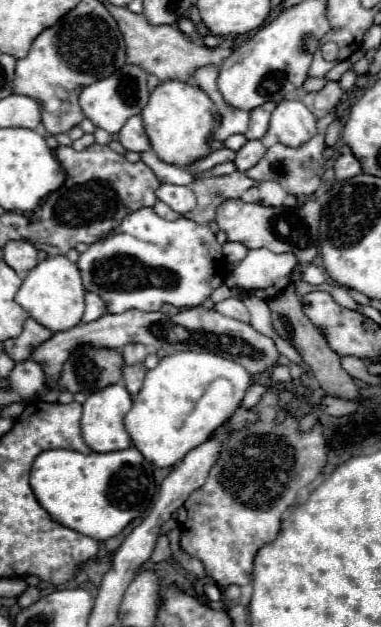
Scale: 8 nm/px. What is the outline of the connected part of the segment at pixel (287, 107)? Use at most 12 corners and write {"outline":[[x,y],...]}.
{"outline":[[280,101],[270,133],[288,147],[316,135],[316,117],[300,101]]}

